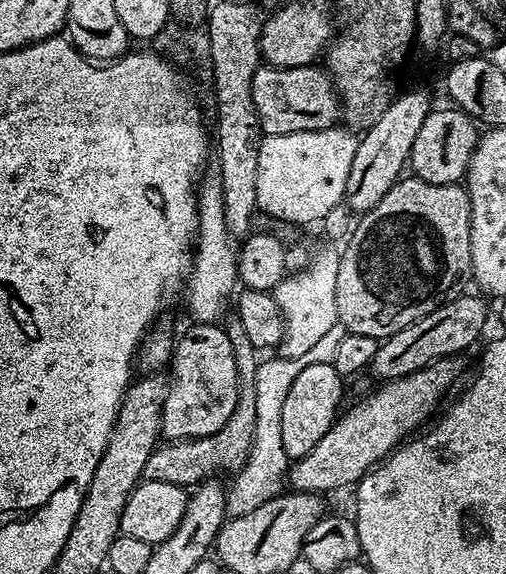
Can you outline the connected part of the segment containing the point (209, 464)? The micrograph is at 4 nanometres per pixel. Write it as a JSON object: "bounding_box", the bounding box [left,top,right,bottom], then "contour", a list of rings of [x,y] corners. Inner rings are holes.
{"bounding_box":[142,320,260,487],"contour":[[[237,320],[237,360],[235,360],[236,401],[226,423],[211,436],[189,438],[185,441],[164,442],[153,450],[143,467],[142,480],[169,482],[172,485],[193,487],[202,481],[218,476],[217,473],[235,475],[245,466],[254,442],[256,420],[255,376],[260,365],[259,351],[251,343],[243,323]]]}

